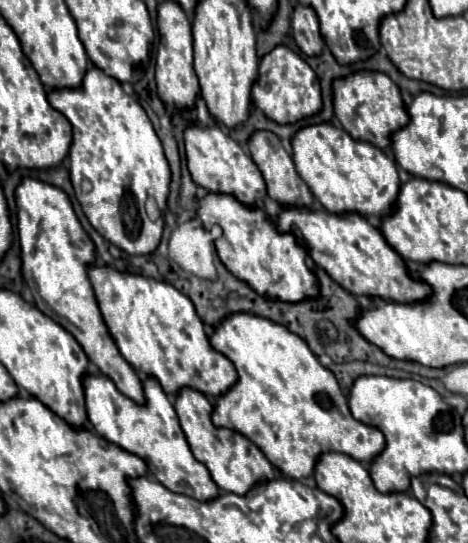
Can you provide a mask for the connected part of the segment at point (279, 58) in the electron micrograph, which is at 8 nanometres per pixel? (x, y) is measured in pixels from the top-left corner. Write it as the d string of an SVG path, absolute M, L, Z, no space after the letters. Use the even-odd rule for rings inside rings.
M278 45L272 53L262 57L260 77L254 83L252 97L256 107L262 109L268 119L274 119L276 123L282 123L282 125L302 121L322 111L322 91L320 91L320 81L316 73L300 55L296 55L292 49L284 45Z

